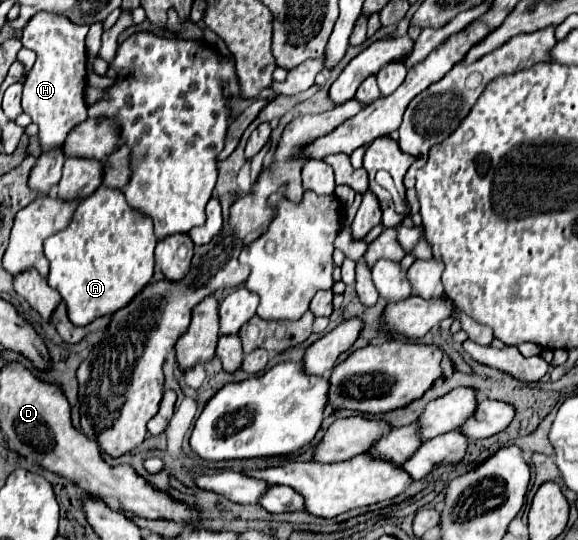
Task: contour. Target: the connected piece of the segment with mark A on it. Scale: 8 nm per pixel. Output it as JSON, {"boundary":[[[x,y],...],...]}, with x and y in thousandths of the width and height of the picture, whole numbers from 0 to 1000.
{"boundary":[[[175,343],[133,380],[119,420],[78,446],[78,476],[88,487],[81,520],[106,543],[119,591],[151,602],[171,583],[196,583],[216,569],[261,520],[268,454],[261,402],[240,402],[206,350]]]}

